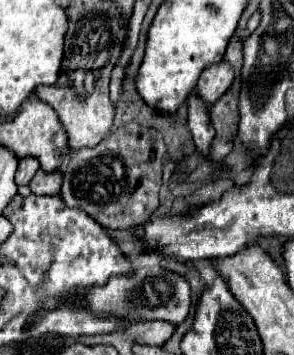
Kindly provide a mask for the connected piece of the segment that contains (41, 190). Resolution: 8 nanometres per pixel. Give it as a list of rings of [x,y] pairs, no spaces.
[[[42,168],[36,172],[36,176],[32,178],[30,190],[32,194],[60,194],[60,182],[62,182],[62,174],[60,172],[44,172]]]

